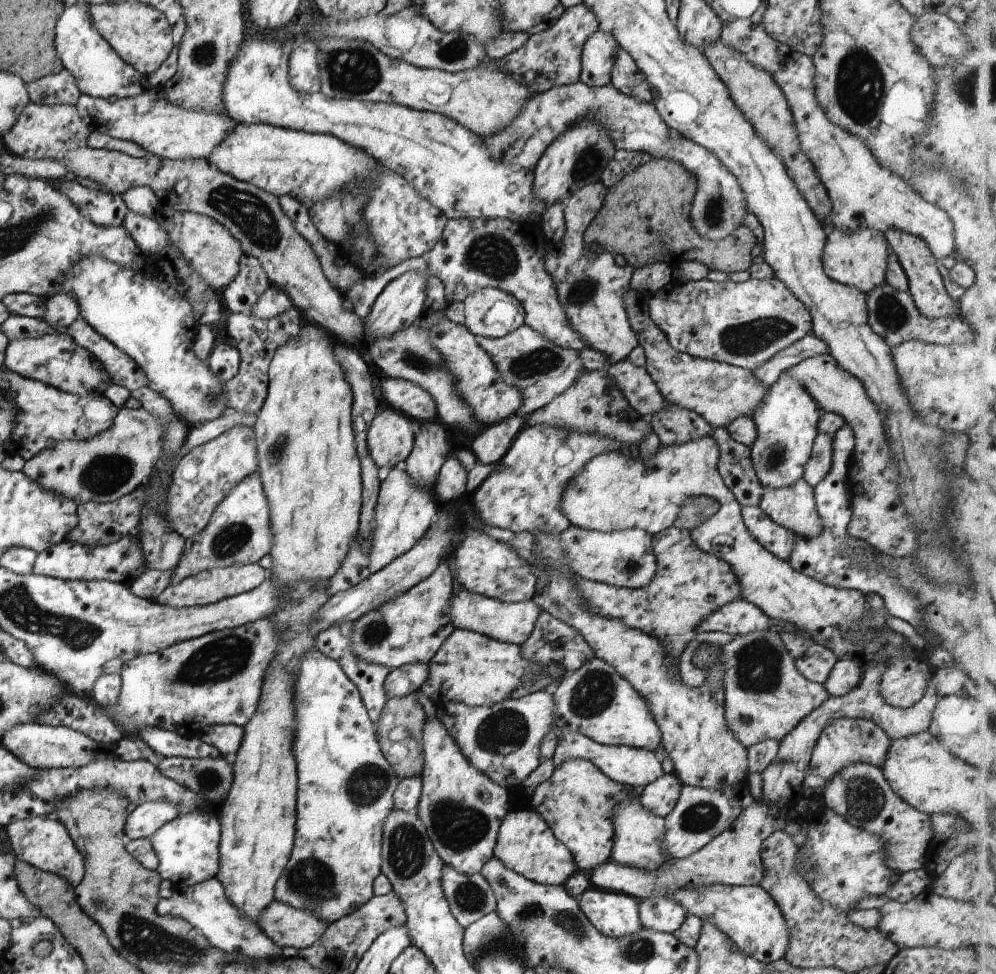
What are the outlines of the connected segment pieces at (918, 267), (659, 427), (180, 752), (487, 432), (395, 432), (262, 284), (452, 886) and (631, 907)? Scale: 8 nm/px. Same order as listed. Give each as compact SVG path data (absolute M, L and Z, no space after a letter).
M890 229L884 235L891 252L894 252L902 268L905 270L909 284L908 291L915 302L916 308L928 318L956 315L958 306L952 300L950 291L944 288L942 277L936 267L937 258L929 249L926 241L915 234L898 229Z
M667 402L664 410L654 415L650 424L662 445L679 445L710 437L715 429L697 412L686 410Z
M144 727L138 734L154 752L164 757L184 757L189 759L205 759L221 756L221 752L196 737L185 737L180 733L158 727Z
M512 414L499 423L487 426L483 432L474 436L470 449L477 460L482 464L499 463L508 452L512 441L526 427L528 417L528 414Z
M388 408L378 413L366 431L367 447L379 472L404 462L413 449L414 428L406 415Z
M244 254L240 257L236 276L224 287L224 304L231 313L248 315L255 300L270 286L260 261Z
M445 864L442 871L442 888L453 917L466 928L497 907L495 892L480 873L462 874Z
M598 888L586 889L579 897L580 910L594 928L616 938L634 934L643 927L639 903L633 896Z

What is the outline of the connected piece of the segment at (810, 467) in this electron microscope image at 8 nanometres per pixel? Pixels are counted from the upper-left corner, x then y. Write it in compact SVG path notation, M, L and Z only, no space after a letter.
M818 434L814 439L812 452L808 462L804 465L803 477L814 488L818 482L830 472L833 461L834 435Z

